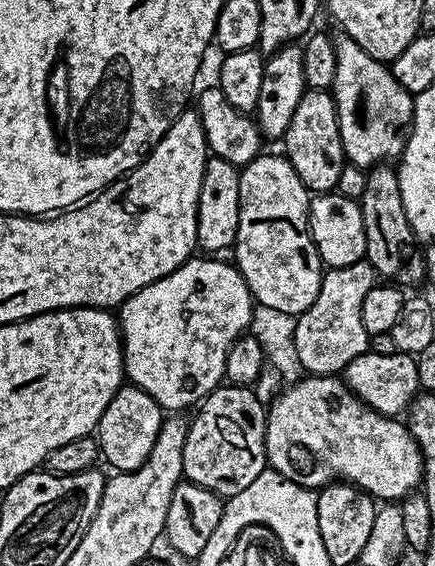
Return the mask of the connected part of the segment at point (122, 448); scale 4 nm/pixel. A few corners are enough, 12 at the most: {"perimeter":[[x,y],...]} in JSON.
{"perimeter":[[122,384],[95,430],[117,473],[143,467],[159,439],[161,405]]}

